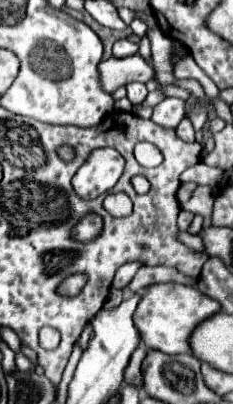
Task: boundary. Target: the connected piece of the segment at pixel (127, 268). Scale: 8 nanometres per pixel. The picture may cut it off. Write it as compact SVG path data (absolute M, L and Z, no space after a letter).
M138 261L129 262L121 266L115 274L112 286L117 289L126 287L141 266L143 264Z

